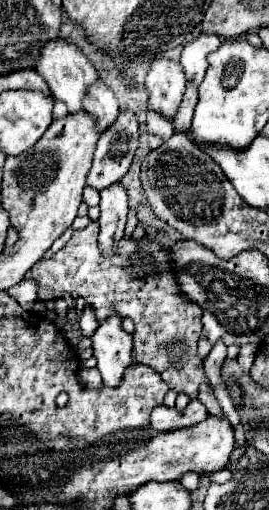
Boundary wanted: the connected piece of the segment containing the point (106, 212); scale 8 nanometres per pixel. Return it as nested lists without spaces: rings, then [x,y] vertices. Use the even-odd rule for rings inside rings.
[[[117,182],[101,190],[101,218],[99,218],[99,248],[103,254],[113,254],[123,238],[127,222],[127,194]]]

